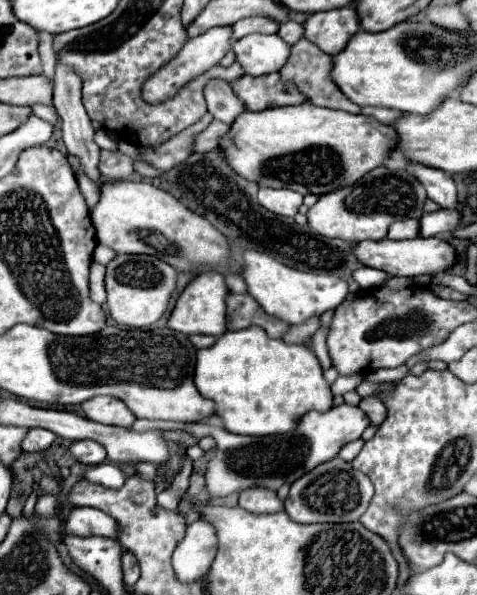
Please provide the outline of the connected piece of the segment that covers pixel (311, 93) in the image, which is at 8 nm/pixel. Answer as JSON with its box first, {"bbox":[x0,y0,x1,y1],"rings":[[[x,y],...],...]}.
{"bbox":[280,39,360,113],"rings":[[[302,39],[298,41],[296,45],[292,45],[292,53],[290,53],[290,59],[288,63],[284,65],[284,69],[280,69],[282,77],[284,79],[292,79],[300,89],[302,93],[310,99],[310,103],[314,105],[320,105],[320,107],[328,107],[328,109],[342,109],[342,111],[348,111],[348,113],[360,113],[360,107],[356,103],[352,103],[332,81],[330,77],[330,71],[332,71],[332,55],[324,53],[322,49],[318,49],[316,45],[312,45],[308,39]]]}

